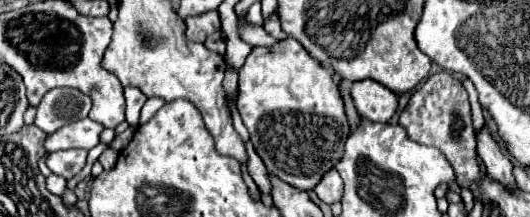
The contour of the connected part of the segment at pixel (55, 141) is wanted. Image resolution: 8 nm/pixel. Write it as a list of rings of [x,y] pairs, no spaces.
[[[91,118],[71,122],[71,124],[59,128],[55,134],[47,136],[45,150],[47,152],[69,149],[91,150],[101,142],[99,136],[103,130],[105,130],[105,126],[93,122]]]

